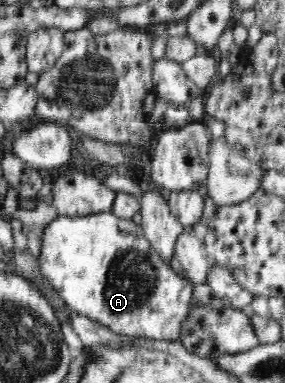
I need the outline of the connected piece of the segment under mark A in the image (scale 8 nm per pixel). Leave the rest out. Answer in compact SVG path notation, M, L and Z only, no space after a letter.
M112 210L78 217L58 215L44 227L40 257L36 261L41 275L52 285L72 311L98 321L115 334L153 337L176 341L182 319L190 310L193 283L163 263L145 239L142 226L132 219L118 217Z

